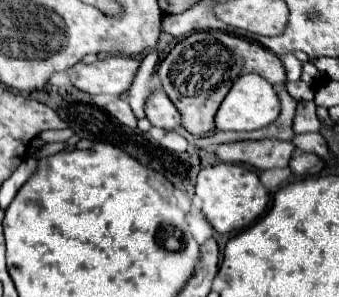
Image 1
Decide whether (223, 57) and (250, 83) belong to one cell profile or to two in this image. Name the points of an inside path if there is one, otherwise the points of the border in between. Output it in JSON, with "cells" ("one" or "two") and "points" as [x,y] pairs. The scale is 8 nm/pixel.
{"cells":"two","points":[[216,131],[218,109],[221,107],[225,96],[229,93],[232,83],[237,78],[245,74],[255,73],[269,80],[271,84],[279,86]]}

